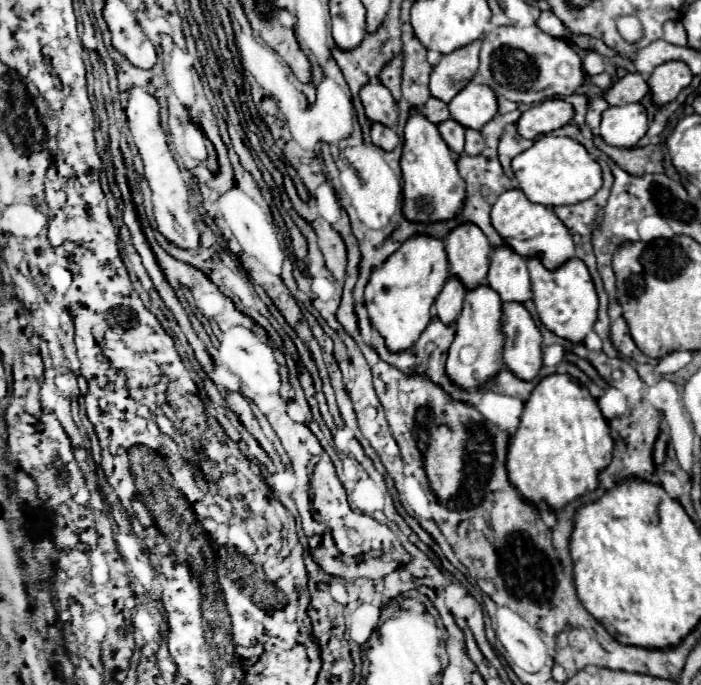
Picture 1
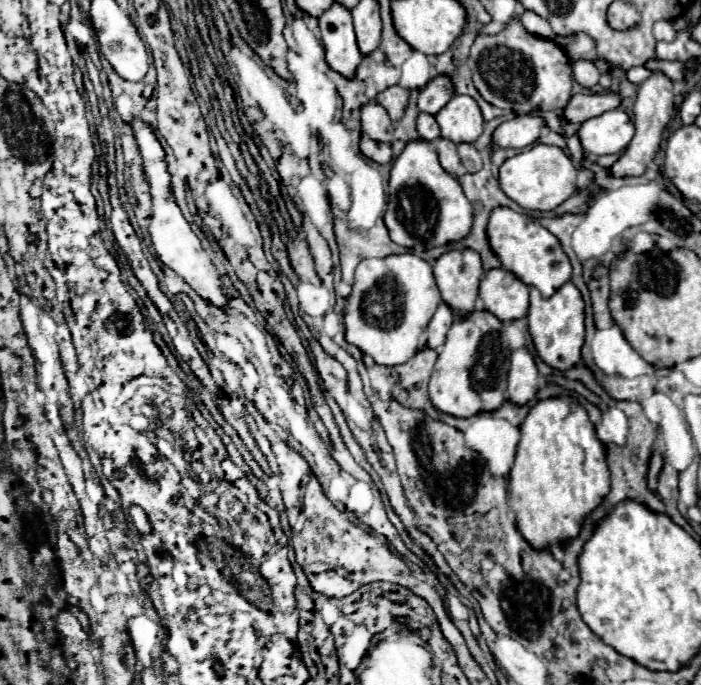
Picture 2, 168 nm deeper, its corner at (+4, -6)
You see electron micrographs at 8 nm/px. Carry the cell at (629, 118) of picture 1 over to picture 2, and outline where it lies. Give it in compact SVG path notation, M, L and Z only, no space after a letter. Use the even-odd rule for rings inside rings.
M622 110L604 112L582 122L578 130L580 144L586 154L618 154L634 136L634 124Z

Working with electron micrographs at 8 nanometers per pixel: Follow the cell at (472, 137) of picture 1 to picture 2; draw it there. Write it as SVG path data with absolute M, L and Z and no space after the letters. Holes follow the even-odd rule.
M460 144L460 146L458 146L458 156L460 156L464 168L466 168L470 174L474 174L474 172L478 172L478 170L482 168L482 158L480 158L478 150L476 150L472 144Z

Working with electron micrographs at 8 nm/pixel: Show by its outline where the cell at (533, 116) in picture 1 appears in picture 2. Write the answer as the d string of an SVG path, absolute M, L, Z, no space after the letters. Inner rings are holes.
M516 116L512 120L502 122L494 132L492 132L492 146L498 148L526 148L532 146L538 136L540 130L544 128L544 120L538 116Z

